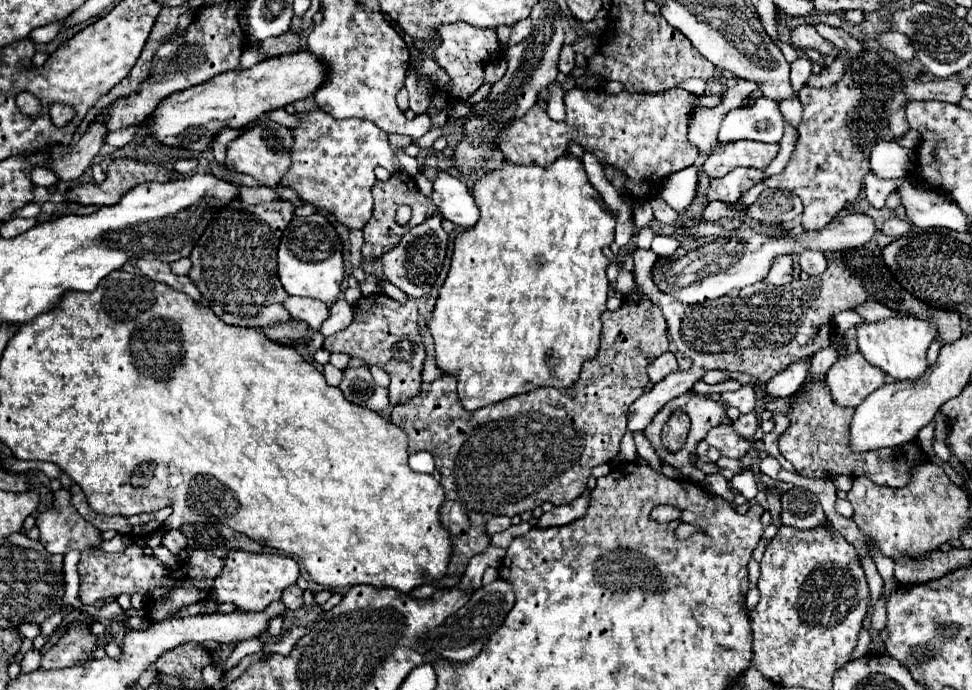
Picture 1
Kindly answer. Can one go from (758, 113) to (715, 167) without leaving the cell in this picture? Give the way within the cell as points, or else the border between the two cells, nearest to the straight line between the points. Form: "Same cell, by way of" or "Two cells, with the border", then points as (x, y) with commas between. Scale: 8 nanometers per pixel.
Two cells, with the border (717, 144), (728, 144), (739, 140), (754, 141)

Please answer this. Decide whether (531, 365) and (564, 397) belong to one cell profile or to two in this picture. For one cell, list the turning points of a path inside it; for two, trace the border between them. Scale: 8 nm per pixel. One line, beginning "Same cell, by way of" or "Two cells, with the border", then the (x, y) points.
Two cells, with the border (508, 398), (530, 392), (532, 389), (541, 386), (552, 386), (555, 388), (571, 387), (576, 382), (576, 377), (579, 377), (580, 369), (585, 362)

